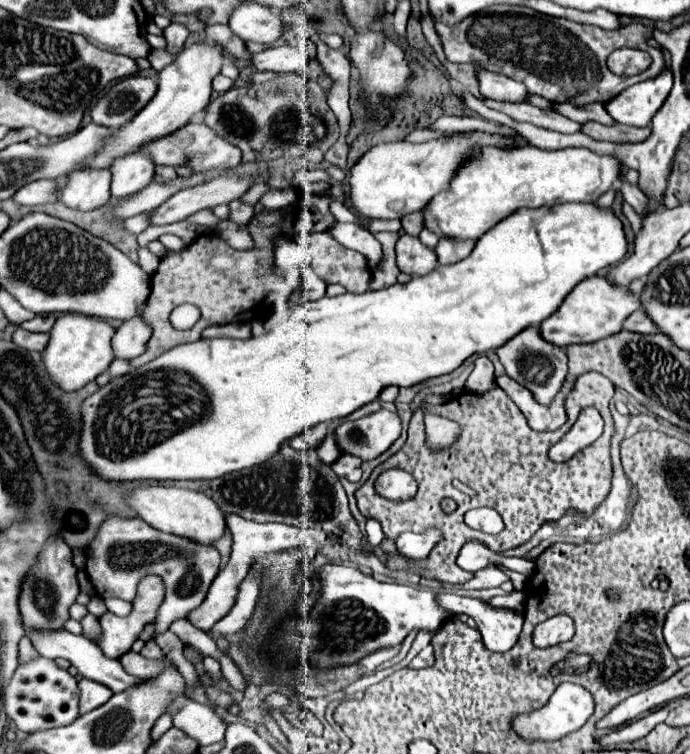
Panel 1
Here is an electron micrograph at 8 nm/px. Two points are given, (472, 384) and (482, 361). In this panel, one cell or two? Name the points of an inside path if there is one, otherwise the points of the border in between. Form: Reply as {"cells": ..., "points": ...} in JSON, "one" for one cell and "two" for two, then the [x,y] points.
{"cells":"one","points":[[479,373]]}

